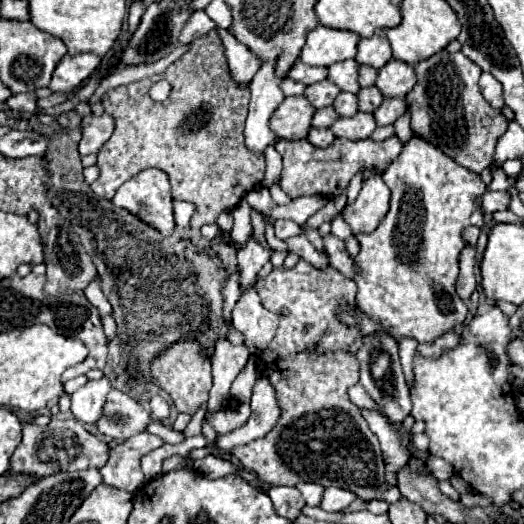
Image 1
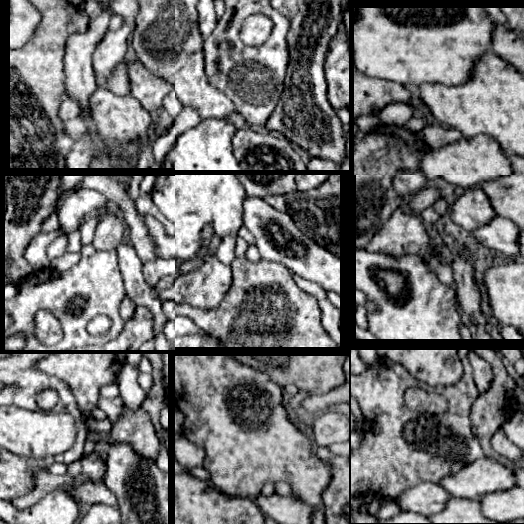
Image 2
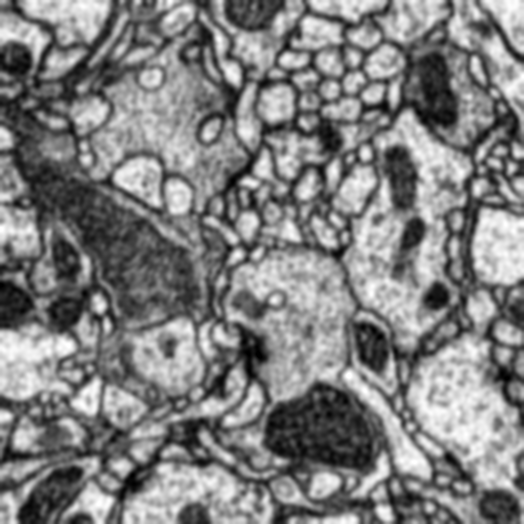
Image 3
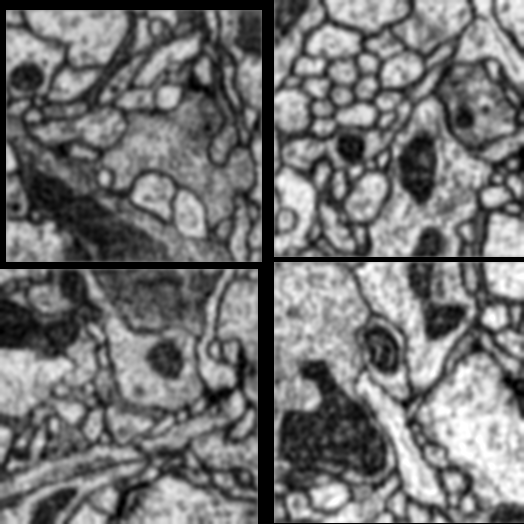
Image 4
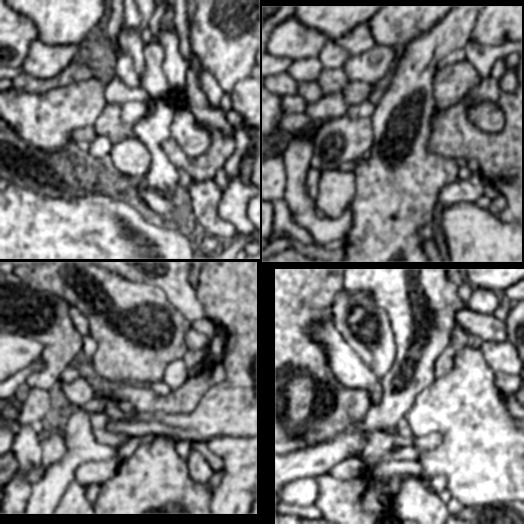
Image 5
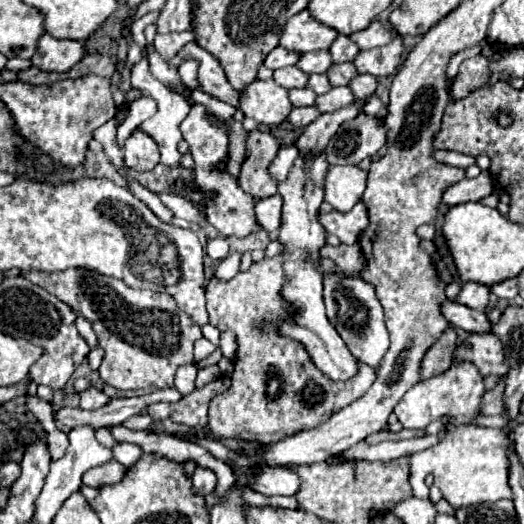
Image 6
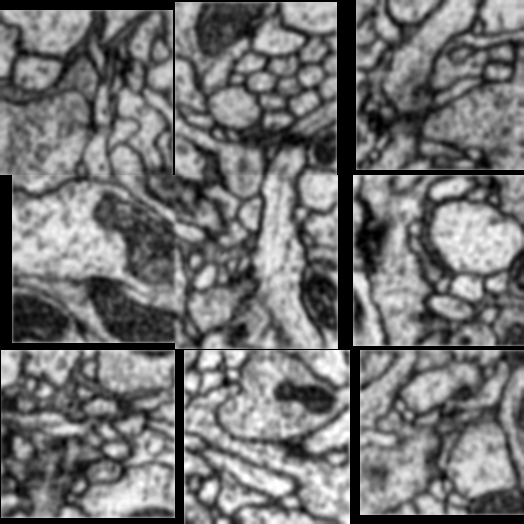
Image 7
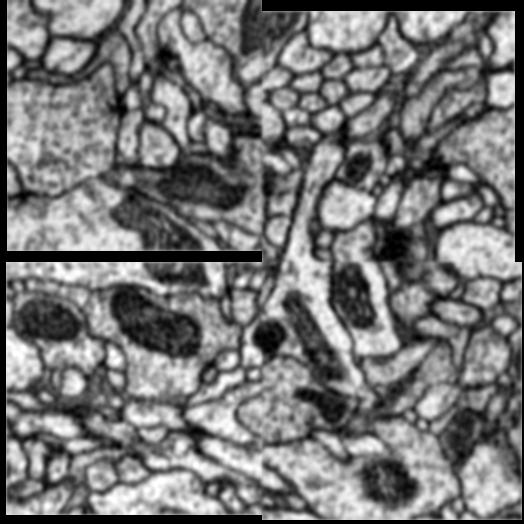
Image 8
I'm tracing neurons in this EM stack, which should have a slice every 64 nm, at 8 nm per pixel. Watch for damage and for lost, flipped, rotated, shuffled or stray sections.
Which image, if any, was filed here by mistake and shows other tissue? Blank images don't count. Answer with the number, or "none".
2

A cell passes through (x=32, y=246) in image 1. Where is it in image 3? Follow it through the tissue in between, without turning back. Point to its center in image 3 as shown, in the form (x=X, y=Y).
(x=1, y=232)

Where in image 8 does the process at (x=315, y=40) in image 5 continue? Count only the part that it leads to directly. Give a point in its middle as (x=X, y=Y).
(x=298, y=55)

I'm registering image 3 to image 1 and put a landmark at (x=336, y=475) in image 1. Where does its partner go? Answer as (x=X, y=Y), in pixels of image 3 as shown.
(x=332, y=461)

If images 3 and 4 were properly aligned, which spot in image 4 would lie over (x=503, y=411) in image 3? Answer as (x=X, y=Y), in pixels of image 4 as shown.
(x=519, y=426)

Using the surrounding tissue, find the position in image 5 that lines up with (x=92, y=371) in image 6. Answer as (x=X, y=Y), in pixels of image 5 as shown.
(x=83, y=366)

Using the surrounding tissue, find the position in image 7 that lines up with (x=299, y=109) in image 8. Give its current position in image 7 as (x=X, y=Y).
(x=269, y=93)

